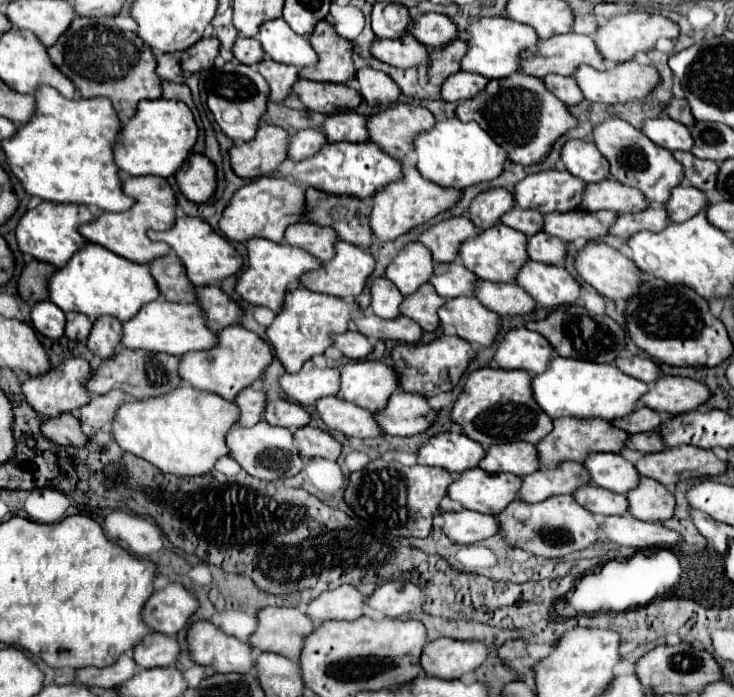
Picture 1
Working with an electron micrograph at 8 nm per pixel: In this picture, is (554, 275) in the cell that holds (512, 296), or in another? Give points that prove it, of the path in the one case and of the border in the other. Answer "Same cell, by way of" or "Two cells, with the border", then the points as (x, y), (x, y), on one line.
Two cells, with the border (514, 282), (529, 294), (537, 306)

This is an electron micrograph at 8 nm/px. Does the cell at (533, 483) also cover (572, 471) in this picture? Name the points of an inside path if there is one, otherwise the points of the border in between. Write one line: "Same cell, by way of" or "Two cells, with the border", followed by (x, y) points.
Same cell, by way of (549, 487)

